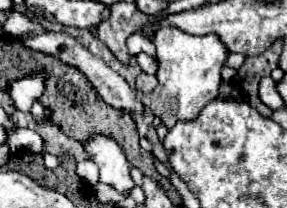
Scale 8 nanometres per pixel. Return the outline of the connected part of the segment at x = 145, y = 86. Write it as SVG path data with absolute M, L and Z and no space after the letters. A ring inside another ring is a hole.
M140 74L138 80L136 80L136 90L138 92L152 92L156 86L156 76L150 76L150 74Z

